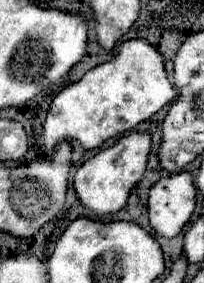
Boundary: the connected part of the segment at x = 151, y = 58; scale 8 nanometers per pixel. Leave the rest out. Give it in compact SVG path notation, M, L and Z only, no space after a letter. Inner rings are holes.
M146 39L124 41L114 59L96 65L80 81L64 87L54 97L44 121L46 149L52 153L62 141L78 141L84 149L96 149L106 139L130 131L138 123L150 119L174 97L176 89L168 81L160 51Z

